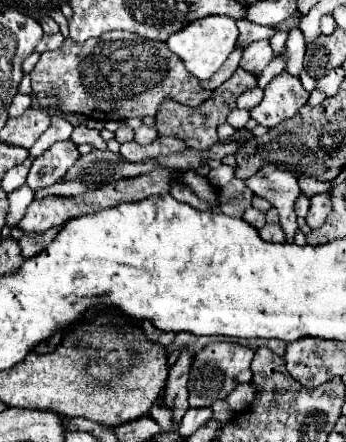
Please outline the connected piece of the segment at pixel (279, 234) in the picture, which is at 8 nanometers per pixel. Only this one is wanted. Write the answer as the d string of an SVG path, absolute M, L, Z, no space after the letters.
M265 224L259 234L269 242L285 242L285 230L281 228L281 224Z

